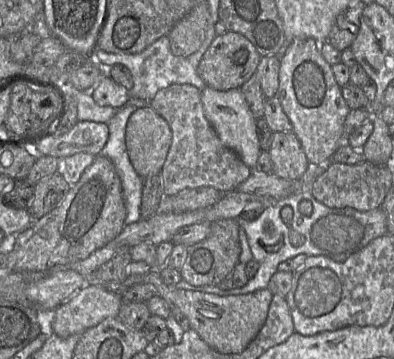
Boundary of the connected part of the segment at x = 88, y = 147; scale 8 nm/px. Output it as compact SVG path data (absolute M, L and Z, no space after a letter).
M78 121L67 133L49 136L39 141L36 153L64 159L77 153L101 154L109 138L109 128L105 123Z

